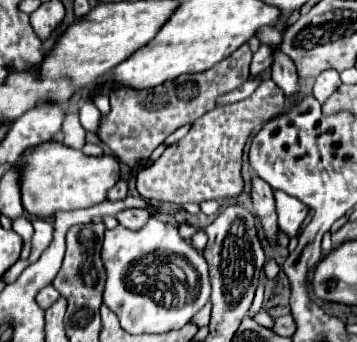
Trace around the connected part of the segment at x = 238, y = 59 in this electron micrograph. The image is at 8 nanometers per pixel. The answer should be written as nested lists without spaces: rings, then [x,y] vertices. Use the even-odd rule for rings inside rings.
[[[243,43],[229,59],[217,63],[209,71],[201,71],[195,75],[181,75],[175,81],[157,85],[153,89],[115,89],[111,97],[111,113],[101,119],[99,137],[109,145],[111,153],[129,167],[138,161],[147,159],[153,149],[157,149],[163,139],[183,125],[191,125],[195,119],[203,117],[207,111],[217,107],[217,99],[225,93],[239,89],[245,83],[245,73],[249,79],[249,63],[251,49]]]

